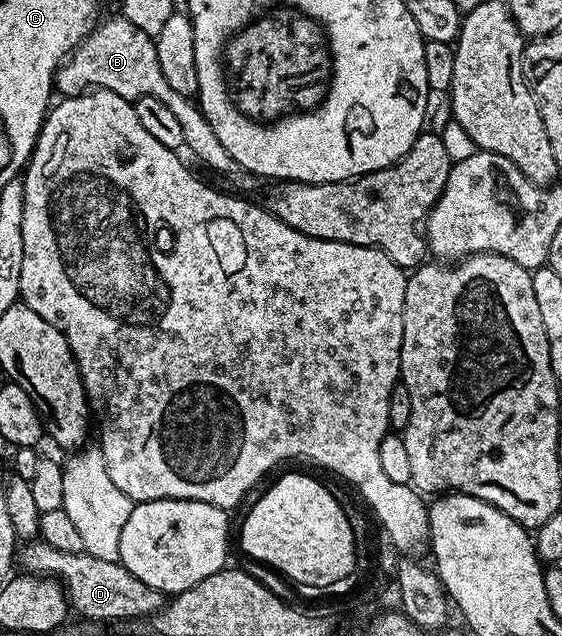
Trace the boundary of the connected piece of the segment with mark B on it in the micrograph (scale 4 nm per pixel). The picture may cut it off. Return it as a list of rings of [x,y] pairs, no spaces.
[[[124,17],[107,19],[102,23],[103,20],[55,72],[54,90],[63,97],[84,95],[92,89],[117,93],[117,97],[125,97],[132,101],[141,97],[157,97],[165,101],[165,105],[169,105],[170,111],[177,116],[177,121],[181,121],[181,129],[185,129],[186,150],[191,150],[205,166],[231,177],[241,188],[253,188],[257,183],[256,176],[244,171],[243,166],[225,149],[225,145],[217,141],[217,133],[213,133],[213,125],[205,121],[198,102],[194,98],[177,93],[165,79],[153,36]]]

